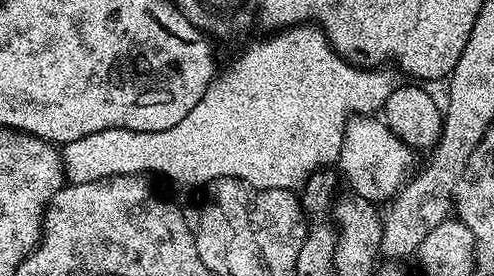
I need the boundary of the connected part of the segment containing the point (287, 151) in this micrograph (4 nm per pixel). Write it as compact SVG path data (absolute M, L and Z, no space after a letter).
M309 23L291 25L288 29L271 32L269 36L267 41L258 41L255 45L248 46L243 51L242 58L235 65L228 66L223 73L221 70L208 87L208 91L204 91L204 99L200 99L200 103L196 103L196 107L192 107L192 111L188 111L188 115L184 115L184 119L180 119L180 123L176 123L176 127L168 127L168 131L152 131L151 133L141 133L131 129L105 129L96 131L92 135L84 135L80 139L69 141L68 144L61 146L62 171L65 180L71 185L79 185L80 183L101 181L103 177L123 177L129 173L135 175L163 173L164 176L171 177L172 180L179 181L182 185L206 187L210 182L218 181L221 177L234 177L238 181L245 181L253 189L301 190L305 186L306 180L314 173L325 170L337 162L342 146L342 130L346 128L347 121L355 115L377 114L385 106L386 100L396 88L395 70L390 67L359 67L350 64L331 47L330 41L322 34L322 30Z

